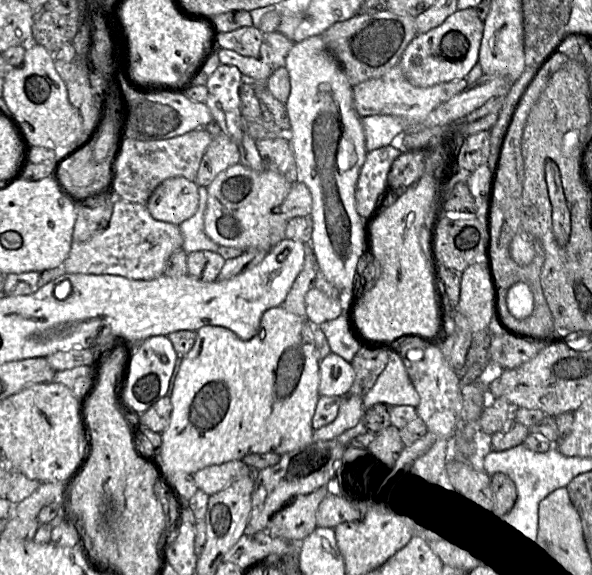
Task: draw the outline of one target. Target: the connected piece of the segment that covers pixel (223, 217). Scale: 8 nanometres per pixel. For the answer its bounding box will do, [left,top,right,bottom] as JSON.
[204,163,292,253]

